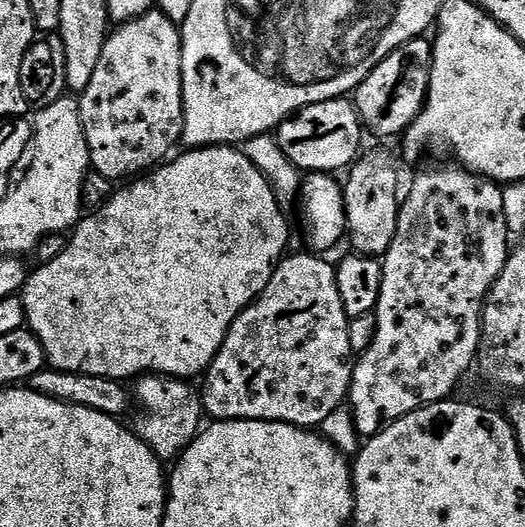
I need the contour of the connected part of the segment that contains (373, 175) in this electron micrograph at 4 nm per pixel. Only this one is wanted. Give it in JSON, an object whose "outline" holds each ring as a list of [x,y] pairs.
{"outline":[[[371,150],[367,155],[364,153],[346,171],[345,176],[347,182],[342,183],[343,217],[349,242],[351,238],[350,249],[364,258],[382,259],[397,232],[401,194],[395,189],[399,186],[399,170],[389,151]]]}

